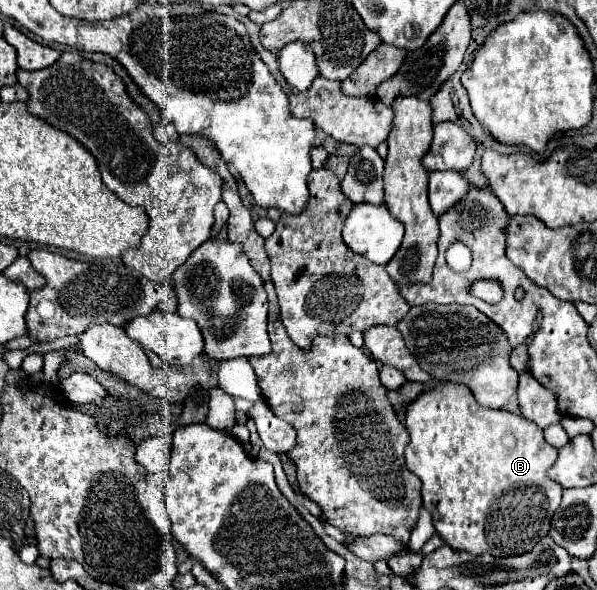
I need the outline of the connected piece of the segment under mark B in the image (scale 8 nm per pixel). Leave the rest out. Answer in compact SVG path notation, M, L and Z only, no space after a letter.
M432 381L430 391L418 395L406 407L404 425L410 433L406 465L420 477L424 509L432 515L438 535L452 549L464 549L472 555L492 553L496 557L504 555L506 549L526 553L548 533L552 515L560 505L562 485L548 477L548 469L556 461L556 447L544 439L542 429L532 421L504 409L480 407L464 385Z

